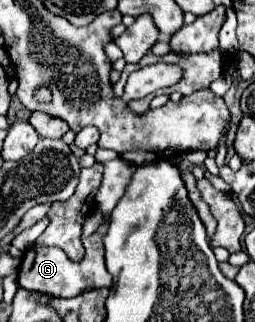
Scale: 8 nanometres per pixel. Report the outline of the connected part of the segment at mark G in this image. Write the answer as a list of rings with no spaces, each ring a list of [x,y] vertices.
[[[92,233],[86,237],[86,255],[80,263],[70,261],[62,249],[56,247],[30,247],[24,253],[22,267],[18,273],[18,283],[26,289],[42,291],[52,297],[76,297],[84,291],[90,289],[100,289],[100,287],[112,287],[112,275],[108,275],[104,267],[104,243],[102,243],[100,233]]]

